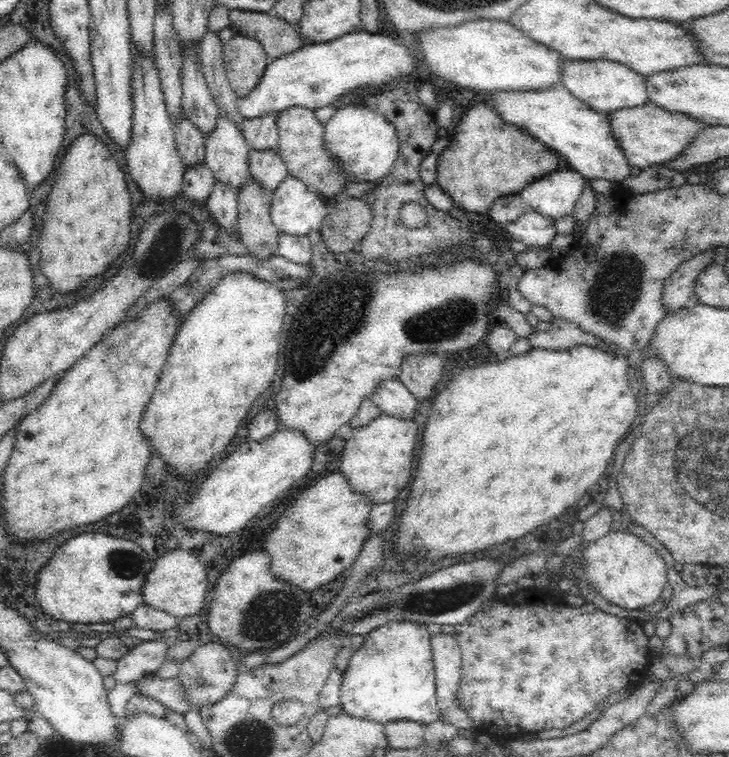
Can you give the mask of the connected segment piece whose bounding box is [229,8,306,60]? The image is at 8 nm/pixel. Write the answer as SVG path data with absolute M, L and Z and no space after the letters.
M234 8L229 12L229 27L236 35L242 34L259 40L269 60L298 50L306 44L300 36L296 23L290 24L273 13L252 12Z

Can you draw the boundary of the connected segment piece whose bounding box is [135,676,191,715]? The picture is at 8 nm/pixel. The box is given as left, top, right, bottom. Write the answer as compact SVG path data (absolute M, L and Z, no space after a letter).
M144 677L135 684L135 694L147 696L161 702L166 708L170 708L184 715L191 706L187 704L187 698L183 694L183 688L179 685L177 677L162 679L159 677Z

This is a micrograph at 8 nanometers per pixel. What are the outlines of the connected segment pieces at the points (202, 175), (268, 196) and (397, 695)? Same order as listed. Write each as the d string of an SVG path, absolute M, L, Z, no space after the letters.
M205 164L187 168L184 170L182 182L182 194L191 204L206 204L214 184L216 184L215 174L210 172L210 169Z
M252 177L237 191L238 224L236 234L248 253L260 260L276 254L280 231L271 219L273 192L264 190Z
M410 621L386 623L369 632L341 674L339 699L343 712L380 724L409 720L426 726L437 720L440 712L431 638L426 625Z

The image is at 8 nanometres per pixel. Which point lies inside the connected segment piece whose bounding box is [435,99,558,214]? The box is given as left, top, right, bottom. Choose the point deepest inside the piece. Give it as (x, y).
(486, 158)

